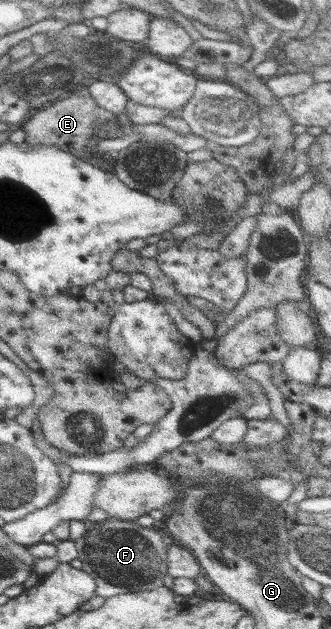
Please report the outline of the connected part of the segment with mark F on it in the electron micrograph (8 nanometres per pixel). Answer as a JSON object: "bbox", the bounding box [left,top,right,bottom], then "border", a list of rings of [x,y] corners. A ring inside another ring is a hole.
{"bbox":[73,516,173,599],"border":[[[112,516],[100,522],[93,521],[91,531],[83,533],[73,541],[77,558],[82,563],[81,570],[94,580],[94,594],[104,599],[116,594],[159,588],[163,584],[163,576],[167,573],[166,552],[173,543],[173,539],[167,536],[158,525],[141,527],[137,526],[134,520],[119,520]]]}

